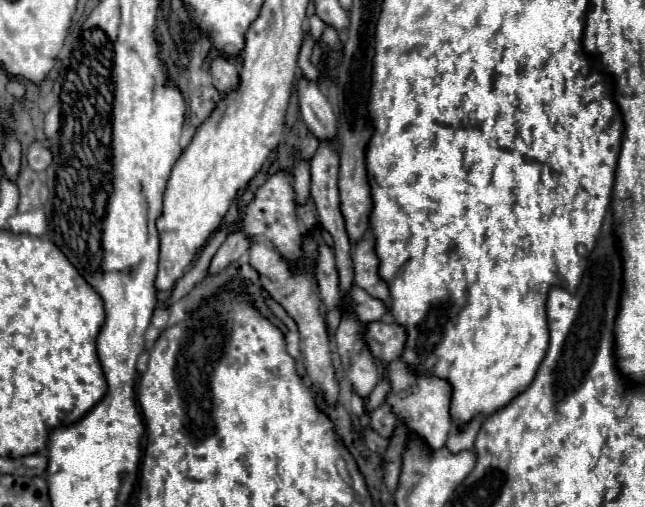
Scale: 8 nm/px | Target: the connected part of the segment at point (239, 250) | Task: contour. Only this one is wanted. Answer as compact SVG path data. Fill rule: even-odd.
M232 232L226 242L220 246L220 250L214 254L208 272L210 274L220 274L222 270L226 270L232 262L240 260L242 254L246 254L248 250L248 240L244 232Z

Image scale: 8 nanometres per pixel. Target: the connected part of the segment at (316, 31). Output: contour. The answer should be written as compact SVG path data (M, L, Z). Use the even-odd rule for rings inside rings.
M316 15L309 19L309 30L315 41L318 41L326 28L326 24Z

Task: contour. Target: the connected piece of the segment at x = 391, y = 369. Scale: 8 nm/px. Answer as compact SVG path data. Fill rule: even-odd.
M400 360L386 362L382 372L390 384L390 392L386 394L384 404L388 404L392 408L392 414L396 416L396 420L408 428L408 438L416 436L432 452L436 452L436 448L440 450L446 444L448 434L452 430L452 418L448 412L448 400L450 400L448 382L434 378L434 376L414 376L406 368L406 364Z

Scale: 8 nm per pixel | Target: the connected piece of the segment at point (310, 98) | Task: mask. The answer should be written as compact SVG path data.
M300 74L296 78L294 88L296 88L296 94L298 94L300 116L306 122L308 130L318 140L334 138L336 136L336 116L332 112L328 98L320 92L318 84L304 78L304 74Z

